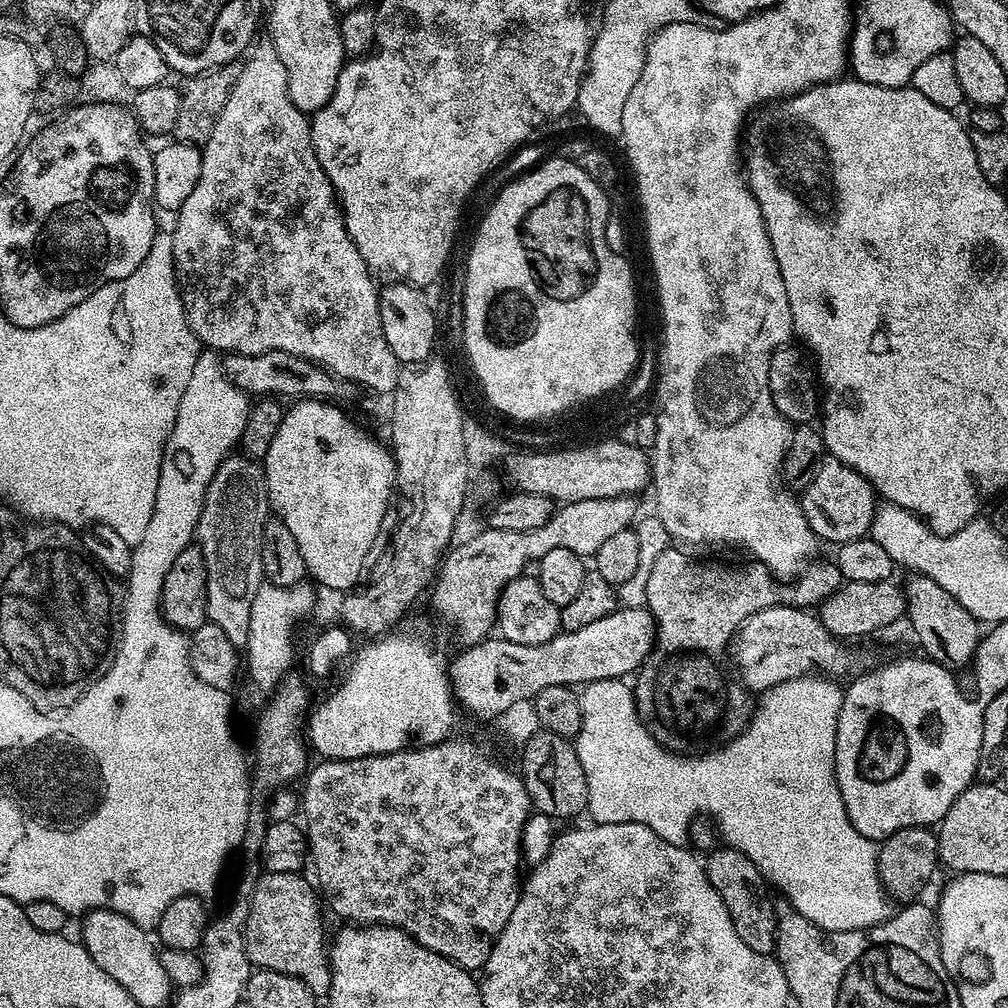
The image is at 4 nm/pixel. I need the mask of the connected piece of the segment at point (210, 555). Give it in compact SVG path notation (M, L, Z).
M229 454L218 466L206 490L195 539L205 556L208 620L216 624L218 630L222 630L222 634L226 634L226 638L230 638L230 642L237 646L247 645L250 634L250 605L254 602L254 594L258 594L261 584L265 583L262 570L262 530L269 518L268 483L263 467L243 454Z

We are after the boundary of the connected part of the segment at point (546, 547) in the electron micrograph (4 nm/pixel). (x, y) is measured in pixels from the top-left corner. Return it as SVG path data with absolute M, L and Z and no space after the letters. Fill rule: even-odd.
M630 496L614 498L586 498L582 502L570 502L557 507L550 522L538 526L538 530L494 530L485 527L484 532L457 543L443 557L434 583L430 588L432 608L456 628L461 645L477 644L489 639L496 628L496 603L510 581L522 574L522 564L534 559L541 560L550 550L565 548L582 558L595 557L598 546L612 535L632 528L637 519L637 501Z

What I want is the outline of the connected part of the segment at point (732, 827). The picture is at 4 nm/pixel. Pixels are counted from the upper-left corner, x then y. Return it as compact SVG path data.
M809 674L787 680L773 688L767 688L759 697L758 707L753 711L752 718L748 721L744 731L739 732L727 744L717 747L715 750L705 751L703 754L670 752L661 746L648 733L646 726L640 723L640 716L636 712L636 700L632 696L633 685L631 683L618 679L599 680L593 684L583 685L582 691L579 693L580 731L574 737L574 747L578 754L578 762L582 762L582 770L586 774L587 815L592 815L591 819L598 824L638 822L642 826L650 826L650 830L654 830L654 834L658 834L658 838L666 838L666 842L682 848L689 843L688 828L692 825L693 820L703 814L714 821L715 827L727 847L736 848L742 854L746 854L746 858L750 858L750 862L759 866L761 872L764 873L765 880L775 891L776 888L780 891L780 894L792 905L793 910L802 914L802 918L814 922L814 926L818 926L823 932L849 932L850 930L872 928L876 924L884 923L892 915L894 908L886 895L884 882L880 879L877 841L866 838L862 834L858 834L858 830L854 830L854 826L846 814L846 806L842 802L842 794L838 790L836 781L834 750L838 734L838 714L842 710L844 701L844 688L836 684L839 683L835 679L825 678L820 674Z

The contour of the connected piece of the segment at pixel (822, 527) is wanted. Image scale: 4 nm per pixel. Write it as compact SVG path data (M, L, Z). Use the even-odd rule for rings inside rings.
M826 458L808 488L799 497L806 522L817 541L829 540L832 546L863 540L869 535L878 505L878 493L872 483L858 470L846 466L841 460Z

